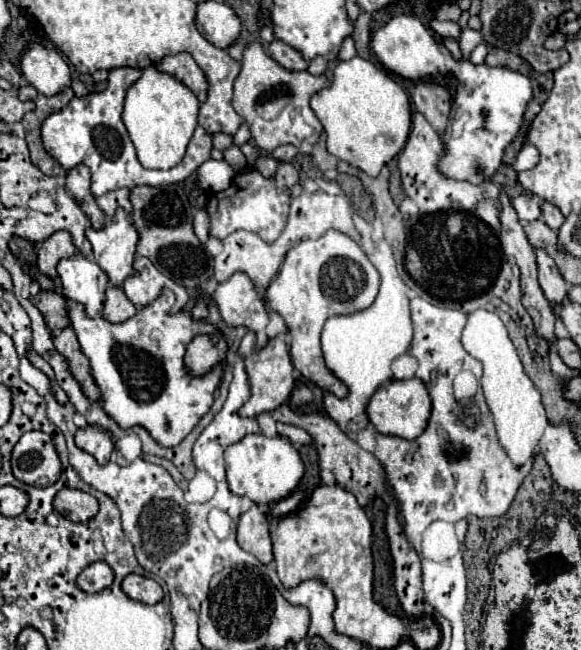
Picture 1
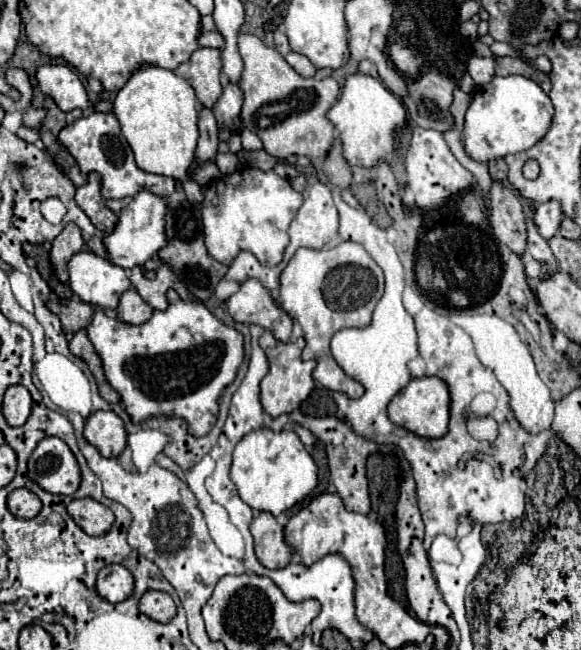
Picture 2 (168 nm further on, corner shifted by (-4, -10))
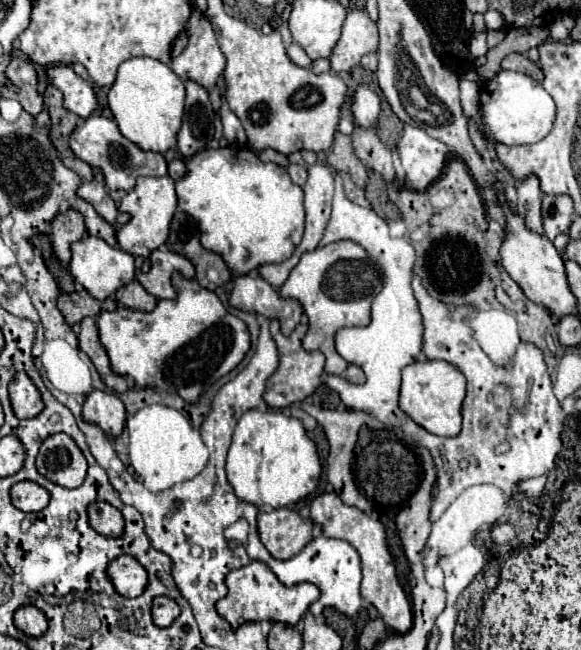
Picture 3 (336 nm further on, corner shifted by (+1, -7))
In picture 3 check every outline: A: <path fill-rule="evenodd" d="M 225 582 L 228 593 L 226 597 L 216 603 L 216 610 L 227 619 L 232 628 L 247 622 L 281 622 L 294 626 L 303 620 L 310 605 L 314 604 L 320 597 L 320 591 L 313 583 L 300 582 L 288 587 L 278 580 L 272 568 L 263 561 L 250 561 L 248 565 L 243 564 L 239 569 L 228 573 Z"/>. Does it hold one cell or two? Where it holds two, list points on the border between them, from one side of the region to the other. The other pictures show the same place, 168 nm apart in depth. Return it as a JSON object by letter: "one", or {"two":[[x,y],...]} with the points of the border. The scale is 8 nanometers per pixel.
{"A":"one"}

